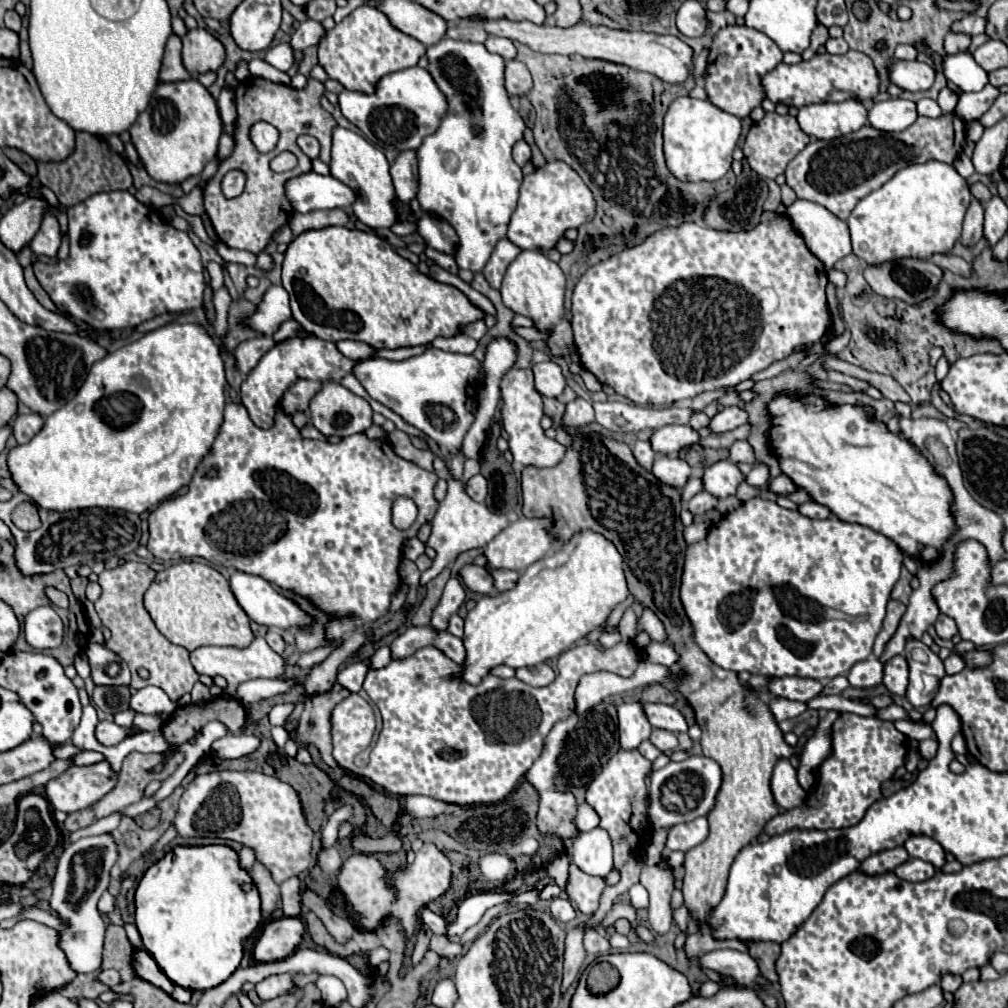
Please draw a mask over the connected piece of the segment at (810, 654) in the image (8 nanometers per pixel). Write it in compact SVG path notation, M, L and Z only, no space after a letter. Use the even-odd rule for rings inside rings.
M753 498L749 502L743 502L737 510L729 512L723 516L707 534L705 540L691 544L685 552L685 566L683 566L683 576L681 576L681 590L679 598L685 608L685 614L693 626L693 640L697 646L711 658L713 664L717 664L723 670L733 670L733 672L749 672L749 674L767 674L767 676L803 676L803 678L815 678L815 680L831 680L837 678L845 672L849 672L857 662L867 660L871 656L871 648L875 642L875 636L879 634L883 620L885 620L885 608L891 598L891 590L895 582L899 580L899 570L901 570L901 560L903 552L899 546L889 540L887 536L859 526L859 524L849 524L843 522L835 516L827 520L811 520L797 510L785 510L775 502L763 500L763 498ZM737 594L737 604L721 604L727 596ZM759 642L763 646L761 654L751 654L749 644Z

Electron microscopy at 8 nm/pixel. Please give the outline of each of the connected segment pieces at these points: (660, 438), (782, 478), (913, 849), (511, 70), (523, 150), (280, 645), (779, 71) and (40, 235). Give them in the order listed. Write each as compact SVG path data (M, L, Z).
M663 426L653 432L651 436L651 446L659 454L677 454L685 446L697 444L699 442L699 432L693 430L691 426Z
M781 472L779 476L775 476L775 478L771 478L765 488L771 490L773 494L777 494L777 496L787 496L787 494L793 494L793 492L799 490L799 488L795 486L795 482L793 482L787 474L783 474L783 472Z
M911 836L905 842L905 850L909 852L911 858L919 858L919 860L931 862L935 868L943 868L943 864L945 864L945 850L933 838Z
M509 60L505 68L505 88L511 96L525 96L533 88L533 78L527 66L519 60Z
M525 140L515 142L515 146L513 146L513 160L515 160L519 166L523 166L529 158L531 158L531 148L529 148L529 144L527 144Z
M271 628L269 632L267 632L267 636L265 636L265 640L267 640L267 644L277 652L277 654L283 654L283 650L285 650L285 640L281 638L281 634L279 634L279 630L275 630L275 628Z
M855 50L847 54L815 54L811 60L803 60L801 64L779 64L767 78L763 78L763 88L767 90L767 98L775 104L787 106L807 106L821 102L843 102L847 98L857 98L863 104L869 104L879 90L879 76L871 64L871 60Z
M45 210L43 212L43 220L41 220L41 228L35 234L35 238L31 240L29 248L33 250L33 254L37 256L55 256L57 250L61 246L61 232L59 232L59 222L55 218L53 212Z

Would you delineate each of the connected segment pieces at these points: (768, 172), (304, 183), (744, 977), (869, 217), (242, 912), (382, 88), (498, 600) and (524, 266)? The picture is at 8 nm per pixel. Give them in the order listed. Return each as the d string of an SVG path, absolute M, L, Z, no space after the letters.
M767 112L761 122L751 126L745 146L743 146L743 152L745 152L749 166L757 174L761 174L763 178L777 178L779 174L785 174L787 164L795 158L797 152L801 152L809 144L809 140L811 138L799 128L797 118L793 118L791 114L779 116L777 112Z
M311 172L287 182L287 198L291 198L295 212L305 214L311 210L351 208L357 200L357 192L333 176Z
M713 950L699 958L701 966L715 970L717 974L733 976L739 984L749 986L759 976L757 960L751 958L747 952L737 950Z
M927 160L901 168L889 182L867 194L853 208L847 220L853 254L867 264L881 264L895 258L929 258L935 252L949 252L961 236L969 202L969 184L951 164Z
M177 846L145 872L135 892L135 924L145 950L173 984L205 992L223 984L237 970L243 958L243 942L261 920L259 894L255 888L243 890L243 884L251 884L251 878L227 846Z
M413 66L383 76L375 84L373 94L343 90L339 94L339 108L373 146L401 152L407 148L419 148L421 140L437 130L443 114L447 112L447 100L435 86L431 74L425 68Z
M581 530L571 536L565 544L559 546L557 552L545 556L531 564L519 578L513 590L481 598L473 610L469 610L465 618L465 646L467 646L467 662L463 666L463 680L469 684L479 684L483 676L497 664L507 664L511 668L535 666L549 658L559 656L569 650L579 640L587 638L589 632L597 630L607 622L613 608L629 596L627 580L623 574L623 556L615 548L611 540L593 532Z
M523 250L507 268L503 282L501 282L501 298L507 308L511 308L515 314L529 316L539 330L545 330L551 334L549 348L551 354L569 356L569 348L573 344L573 332L569 326L569 320L565 318L563 310L563 298L565 298L565 276L561 268L551 262L547 256L531 250Z

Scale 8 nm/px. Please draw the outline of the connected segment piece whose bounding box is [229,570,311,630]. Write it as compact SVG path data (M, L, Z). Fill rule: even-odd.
M235 570L229 578L229 586L239 606L257 624L277 626L283 630L311 624L311 618L305 616L293 600L273 590L271 582L261 576Z

